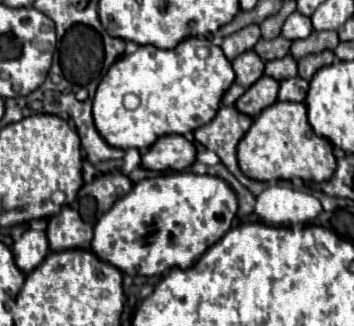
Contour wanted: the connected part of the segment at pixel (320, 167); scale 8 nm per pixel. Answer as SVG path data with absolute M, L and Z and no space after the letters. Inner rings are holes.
M276 101L274 105L264 109L254 119L248 133L240 139L236 155L240 161L240 171L256 181L290 181L298 177L304 181L322 183L328 181L336 171L336 157L332 153L332 145L312 131L306 119L304 103Z

